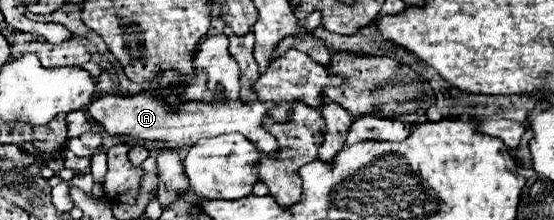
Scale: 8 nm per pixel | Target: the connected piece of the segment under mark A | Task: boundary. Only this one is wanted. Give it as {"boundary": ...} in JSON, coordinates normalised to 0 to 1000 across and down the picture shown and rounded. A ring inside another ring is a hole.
{"boundary":[[[260,414],[238,441],[220,432],[184,432],[159,468],[155,514],[166,550],[181,559],[195,614],[238,623],[253,641],[300,641],[314,668],[347,668],[365,623],[394,623],[404,605],[433,605],[455,650],[469,650],[469,686],[480,705],[502,695],[502,641],[477,586],[477,550],[484,541],[484,505],[491,468],[451,459],[437,468],[433,450],[415,468],[321,468],[321,486],[307,486],[292,468],[282,432]]]}

